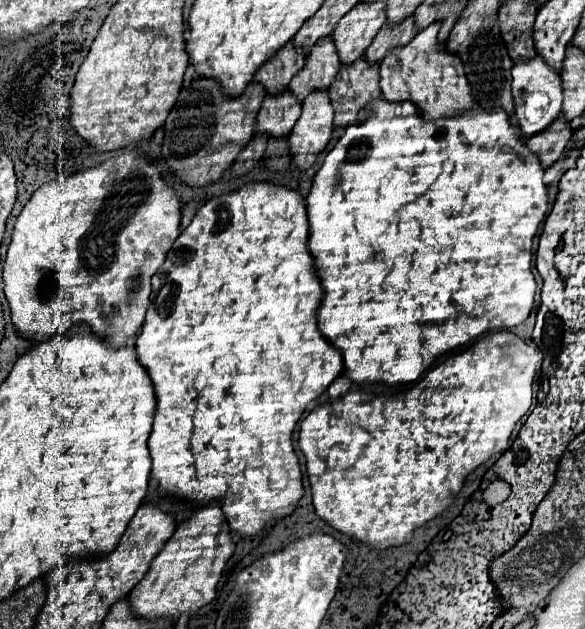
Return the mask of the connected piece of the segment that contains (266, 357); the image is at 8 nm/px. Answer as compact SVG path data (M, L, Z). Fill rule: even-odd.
M250 182L238 190L210 198L206 204L198 208L190 226L182 230L182 234L176 238L174 246L166 256L166 262L152 278L150 306L142 324L142 332L136 338L140 362L146 366L154 382L158 400L154 428L148 438L148 448L152 456L152 478L158 482L158 488L166 494L198 500L200 504L208 504L210 500L222 500L224 514L234 536L254 536L268 522L274 524L278 518L292 514L292 510L296 508L304 490L298 456L292 448L292 432L306 406L314 402L344 368L338 348L330 340L326 340L318 330L316 314L324 296L324 288L320 276L316 274L314 258L308 250L308 232L310 224L306 216L306 202L300 196L300 192L290 186L280 186L272 182Z

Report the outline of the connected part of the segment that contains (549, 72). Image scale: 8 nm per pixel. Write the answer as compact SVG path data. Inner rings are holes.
M534 56L528 60L518 60L512 66L512 94L514 94L514 112L518 118L518 126L526 136L534 136L548 128L552 120L558 118L562 110L562 80L556 70L542 58Z

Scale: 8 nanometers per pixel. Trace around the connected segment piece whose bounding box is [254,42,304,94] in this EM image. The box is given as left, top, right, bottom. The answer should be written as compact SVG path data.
M288 42L284 48L280 48L280 52L272 56L272 60L266 60L260 66L260 70L254 74L254 80L260 82L268 94L276 94L288 88L290 78L300 70L302 64L304 56L300 56L300 50Z

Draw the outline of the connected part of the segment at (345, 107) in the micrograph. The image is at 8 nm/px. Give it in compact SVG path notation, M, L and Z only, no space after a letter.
M364 58L356 64L342 64L328 94L334 106L334 126L348 126L358 120L360 108L380 96L378 64L368 64Z

